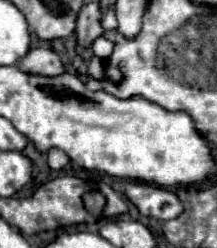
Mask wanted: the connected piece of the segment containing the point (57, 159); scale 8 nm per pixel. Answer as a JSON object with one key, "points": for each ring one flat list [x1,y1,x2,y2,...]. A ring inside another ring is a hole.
{"points":[[50,149,48,151,48,165,52,171,62,171,62,167,68,163,68,155,62,153,60,149]]}

